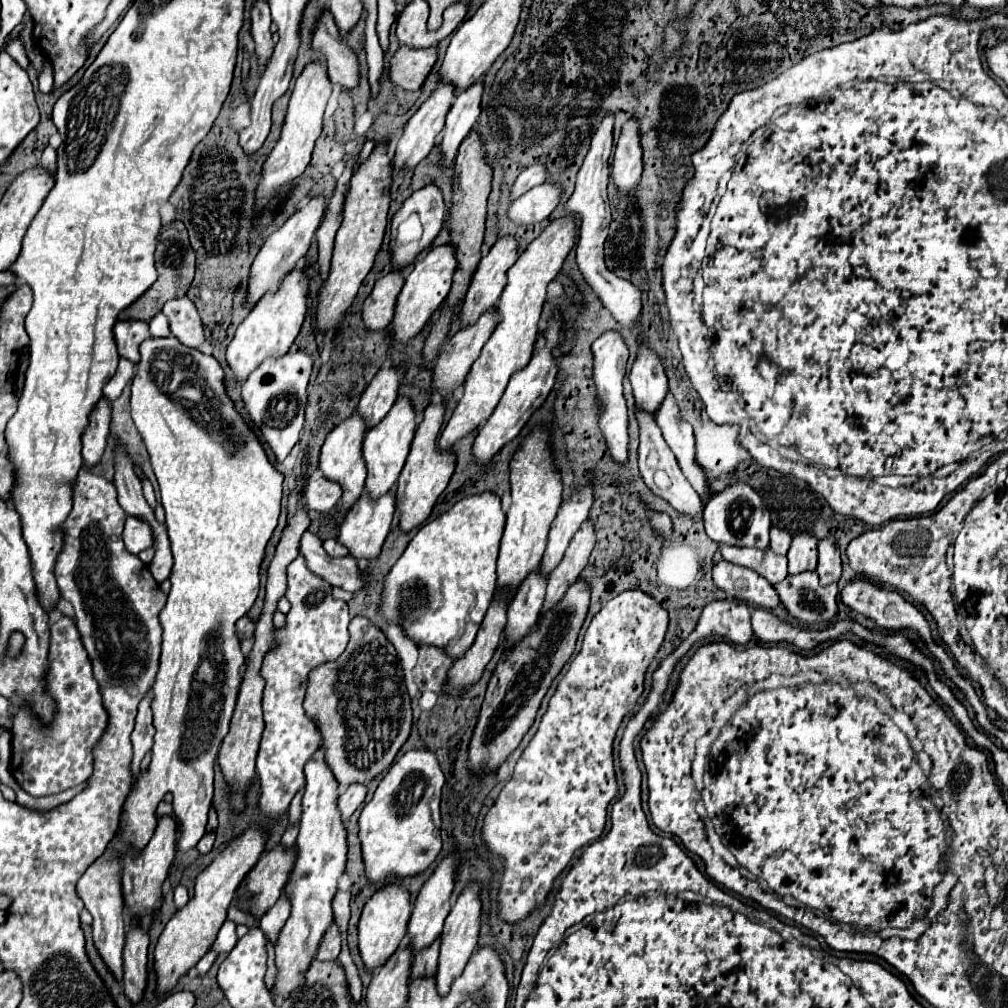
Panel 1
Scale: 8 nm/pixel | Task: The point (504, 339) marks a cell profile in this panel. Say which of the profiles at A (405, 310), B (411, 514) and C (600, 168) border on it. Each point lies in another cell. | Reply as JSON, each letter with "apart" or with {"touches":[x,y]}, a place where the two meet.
{"A":"apart","B":{"touches":[439,446]},"C":{"touches":[577,236]}}

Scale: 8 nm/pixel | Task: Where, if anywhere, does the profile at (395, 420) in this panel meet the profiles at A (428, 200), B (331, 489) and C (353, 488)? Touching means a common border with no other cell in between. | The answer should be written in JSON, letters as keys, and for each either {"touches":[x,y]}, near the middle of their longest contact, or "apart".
{"A":"apart","B":"apart","C":{"touches":[363,459]}}

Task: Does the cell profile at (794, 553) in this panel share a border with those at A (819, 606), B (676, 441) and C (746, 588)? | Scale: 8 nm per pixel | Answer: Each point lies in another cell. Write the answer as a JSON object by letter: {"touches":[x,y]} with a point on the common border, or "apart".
{"A":{"touches":[801,572]},"B":"apart","C":"apart"}

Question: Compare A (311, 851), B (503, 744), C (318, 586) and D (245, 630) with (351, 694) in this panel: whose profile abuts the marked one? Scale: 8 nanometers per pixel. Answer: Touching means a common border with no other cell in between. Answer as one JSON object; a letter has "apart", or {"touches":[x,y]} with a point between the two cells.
{"A":{"touches":[329,767]},"B":"apart","C":{"touches":[308,681]},"D":"apart"}

